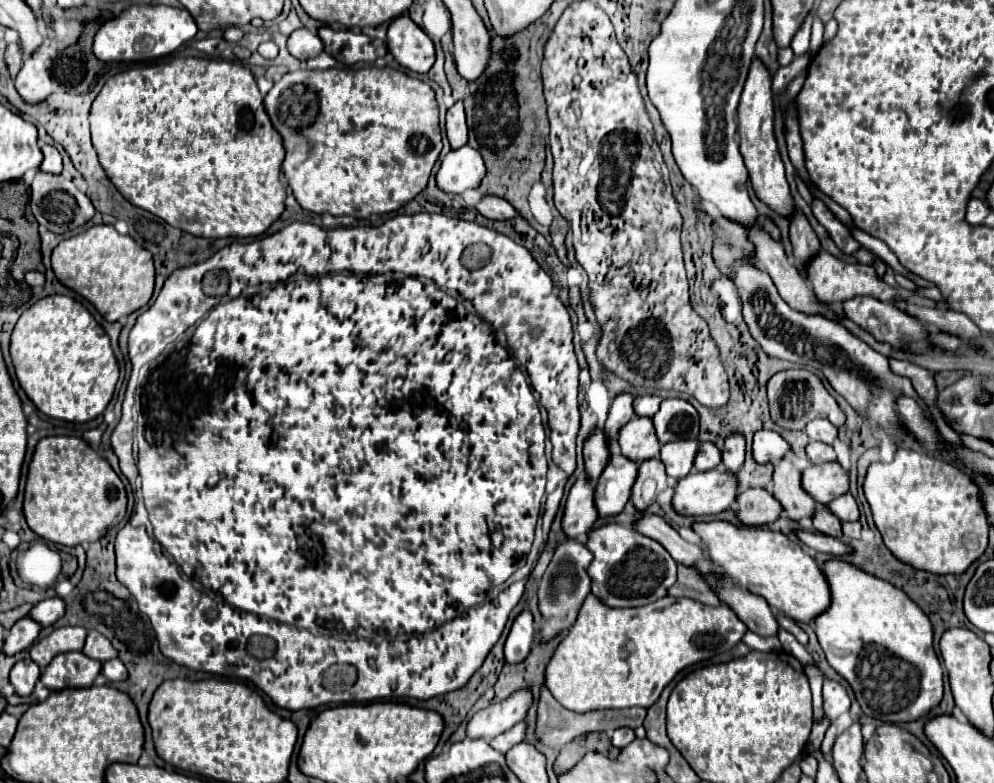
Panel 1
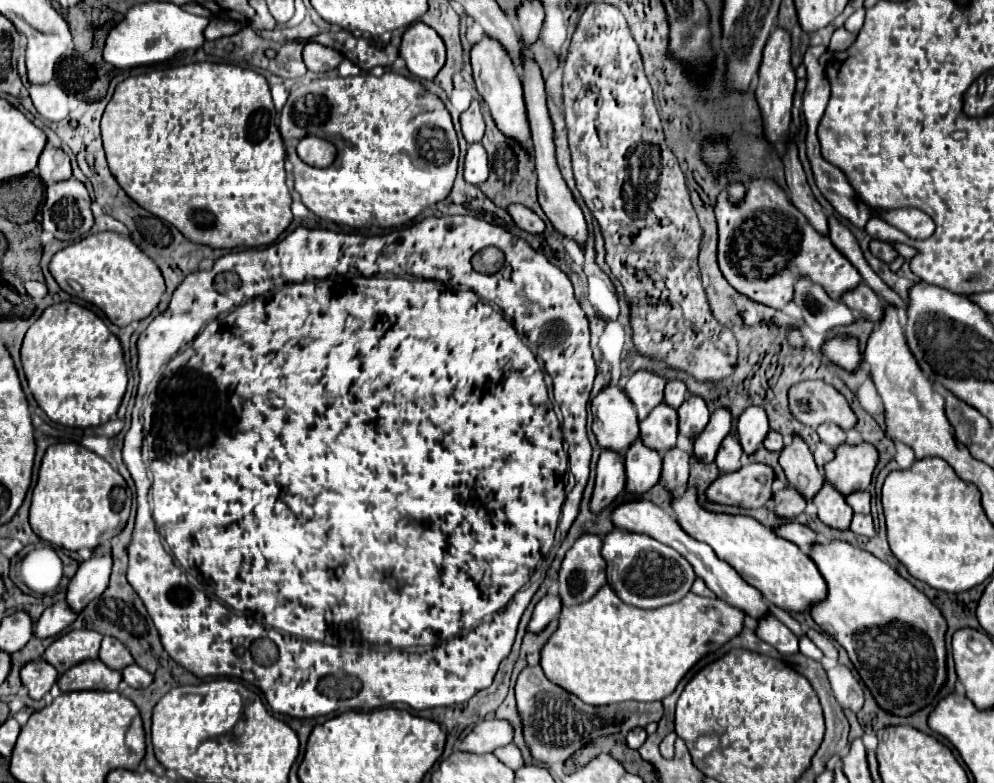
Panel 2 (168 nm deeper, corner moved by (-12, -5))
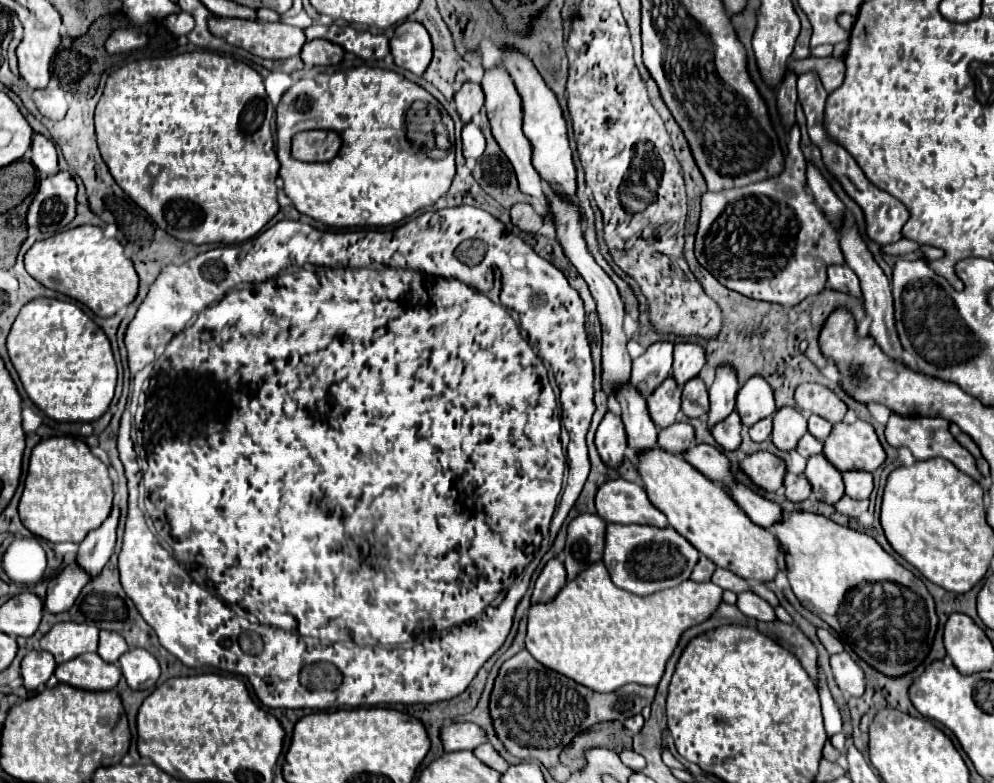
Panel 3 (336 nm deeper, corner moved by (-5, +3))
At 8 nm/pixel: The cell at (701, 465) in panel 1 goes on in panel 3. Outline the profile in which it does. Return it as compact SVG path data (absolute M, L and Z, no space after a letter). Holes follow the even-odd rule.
M731 412L721 424L717 424L711 430L711 434L713 434L717 446L721 446L723 450L727 450L727 452L737 450L741 444L741 422L739 422L737 412Z

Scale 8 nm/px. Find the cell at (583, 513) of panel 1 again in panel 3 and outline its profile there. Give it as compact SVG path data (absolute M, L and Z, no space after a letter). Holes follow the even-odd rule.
M607 412L601 420L597 434L595 434L595 446L597 452L607 468L619 468L627 450L625 444L625 428L621 424L621 418Z

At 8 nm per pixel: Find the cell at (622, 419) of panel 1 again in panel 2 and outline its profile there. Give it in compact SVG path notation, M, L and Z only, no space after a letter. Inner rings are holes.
M638 370L630 376L624 390L632 398L638 410L638 420L642 422L652 408L656 408L660 402L664 402L664 388L668 380L650 372L650 370Z

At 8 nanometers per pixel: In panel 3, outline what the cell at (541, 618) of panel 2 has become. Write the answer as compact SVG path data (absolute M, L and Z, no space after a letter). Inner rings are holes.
M549 560L535 582L531 602L553 600L561 592L561 588L565 586L565 582L567 582L565 580L565 566L559 560Z

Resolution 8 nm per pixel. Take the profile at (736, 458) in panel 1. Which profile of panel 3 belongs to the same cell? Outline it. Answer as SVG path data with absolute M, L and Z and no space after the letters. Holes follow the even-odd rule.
M761 376L747 380L747 384L737 392L735 410L739 412L743 426L749 428L749 426L757 424L759 420L763 420L775 412L773 390Z

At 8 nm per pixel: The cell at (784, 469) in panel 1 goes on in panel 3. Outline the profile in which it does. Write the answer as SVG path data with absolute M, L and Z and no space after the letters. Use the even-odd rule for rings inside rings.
M785 406L775 412L771 440L779 450L785 450L785 452L795 450L797 442L805 432L807 432L807 420L797 408Z

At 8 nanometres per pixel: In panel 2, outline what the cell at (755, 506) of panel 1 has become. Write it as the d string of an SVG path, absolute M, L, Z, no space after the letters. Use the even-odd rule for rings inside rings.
M792 486L774 492L774 500L776 500L774 510L782 518L796 518L798 514L804 512L804 508L808 504L804 500L804 496L800 492L796 492L796 488L792 488Z

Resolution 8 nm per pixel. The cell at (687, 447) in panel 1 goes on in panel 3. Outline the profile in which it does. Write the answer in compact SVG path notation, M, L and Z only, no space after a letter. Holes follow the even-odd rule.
M719 366L717 376L709 388L709 414L707 414L707 426L713 430L713 424L719 424L735 410L735 396L737 396L739 384L737 376L733 376L733 370L729 366Z

